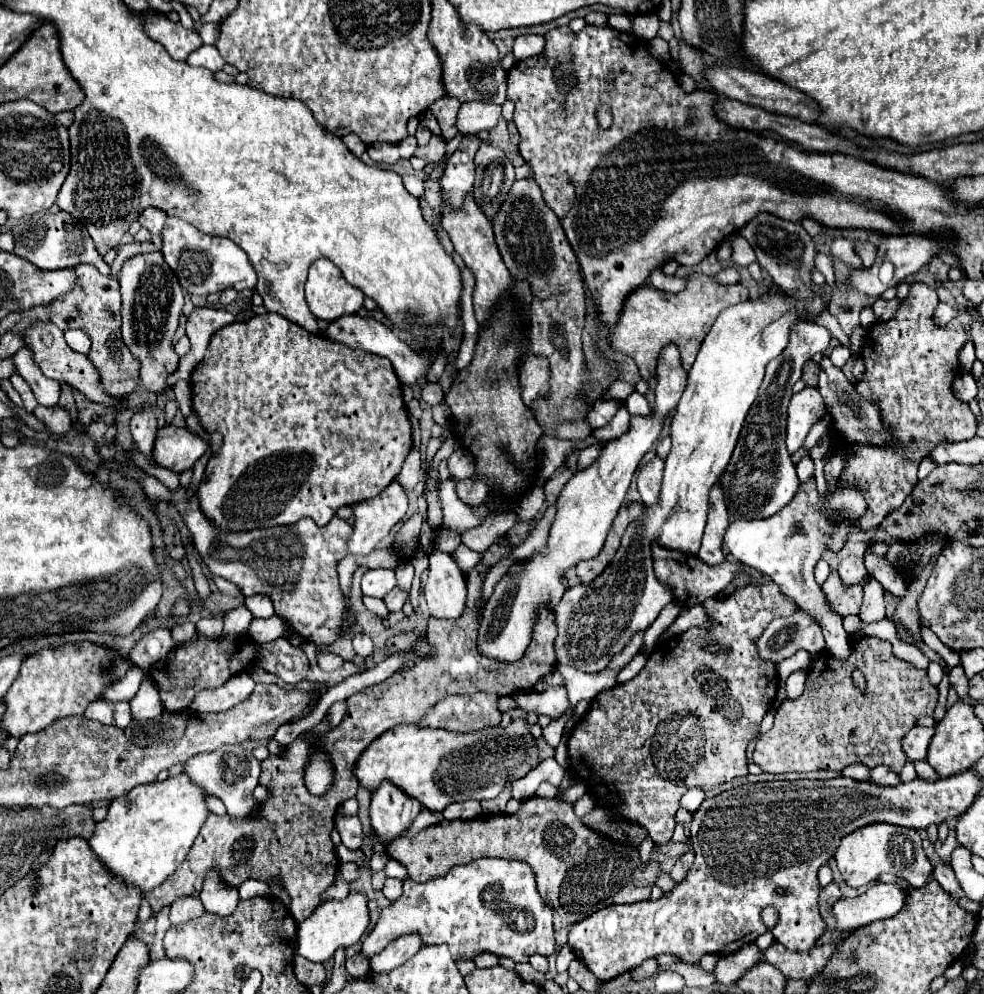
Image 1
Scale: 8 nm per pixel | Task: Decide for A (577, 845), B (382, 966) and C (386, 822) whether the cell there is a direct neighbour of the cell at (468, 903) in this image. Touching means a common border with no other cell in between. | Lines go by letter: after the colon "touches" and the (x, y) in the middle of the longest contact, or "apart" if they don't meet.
A: touches (497, 858)
B: touches (397, 938)
C: apart

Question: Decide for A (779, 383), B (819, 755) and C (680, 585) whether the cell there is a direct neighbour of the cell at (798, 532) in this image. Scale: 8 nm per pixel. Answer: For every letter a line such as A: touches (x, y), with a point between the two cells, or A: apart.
A: touches (772, 514)
B: touches (839, 659)
C: touches (751, 566)

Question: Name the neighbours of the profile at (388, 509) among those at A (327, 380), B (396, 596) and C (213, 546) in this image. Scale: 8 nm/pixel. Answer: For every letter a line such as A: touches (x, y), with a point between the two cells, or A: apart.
A: touches (375, 495)
B: apart
C: touches (349, 538)

